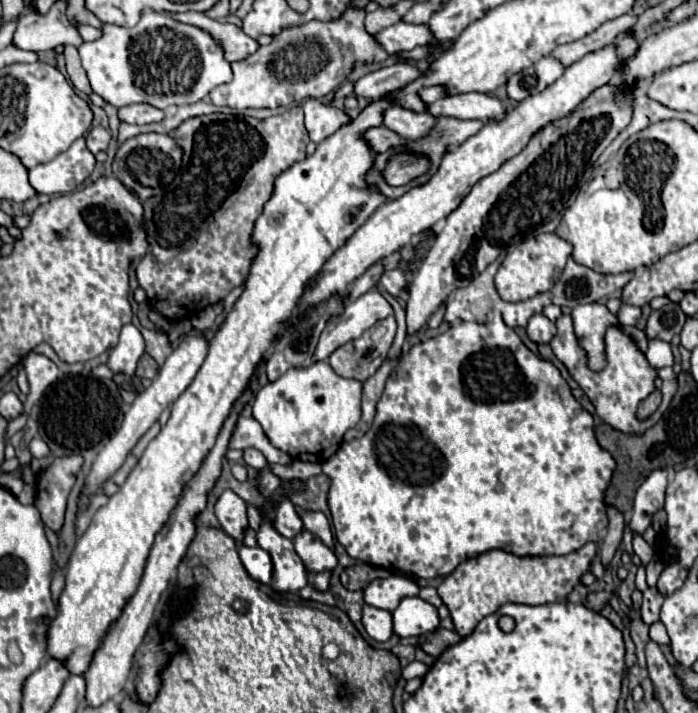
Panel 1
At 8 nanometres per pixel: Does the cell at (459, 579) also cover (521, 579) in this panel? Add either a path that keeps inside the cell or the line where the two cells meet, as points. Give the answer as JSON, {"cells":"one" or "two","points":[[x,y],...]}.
{"cells":"one","points":[[482,571],[501,570]]}

